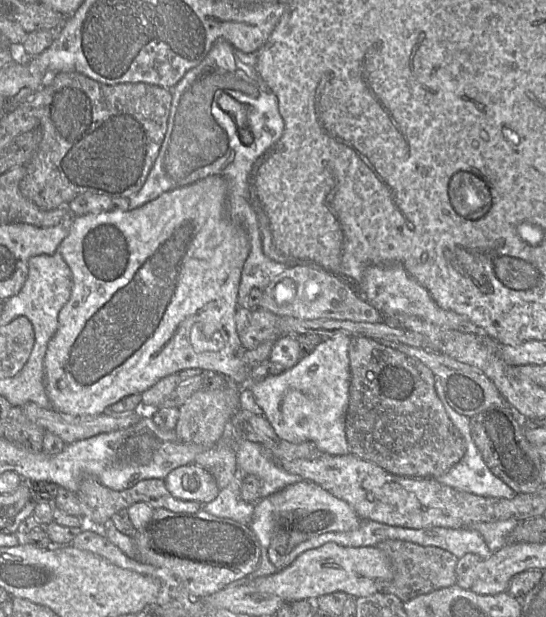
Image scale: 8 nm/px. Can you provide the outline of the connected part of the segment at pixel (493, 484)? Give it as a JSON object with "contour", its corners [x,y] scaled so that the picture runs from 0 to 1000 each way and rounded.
{"contour":[[[799,616],[797,619],[797,627],[800,639],[813,656],[819,673],[822,674],[832,690],[844,702],[853,718],[853,734],[846,741],[846,744],[821,765],[797,776],[813,786],[877,804],[927,809],[943,806],[947,802],[945,797],[929,784],[925,784],[916,775],[907,771],[885,746],[883,736],[874,726],[863,705],[861,677],[852,673],[841,671],[822,656],[813,642],[811,629],[802,616]]]}

